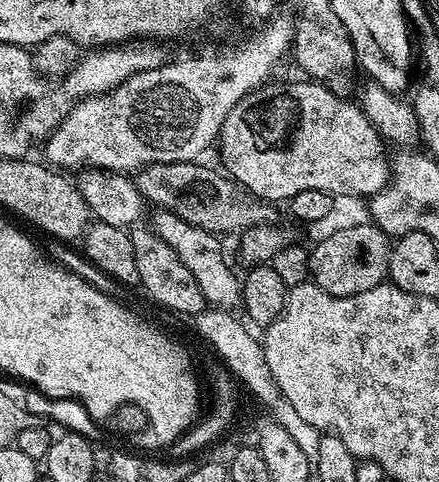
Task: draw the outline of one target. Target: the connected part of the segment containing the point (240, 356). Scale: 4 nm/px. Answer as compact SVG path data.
M212 307L201 310L194 316L195 327L198 333L215 349L214 354L228 366L229 370L238 378L242 386L251 392L271 411L270 418L279 423L290 432L295 443L299 444L303 453L307 455L311 463L318 457L318 439L320 430L313 424L308 424L286 397L282 397L278 383L271 375L271 369L267 366L265 348L262 342L235 317L230 310L215 309Z

